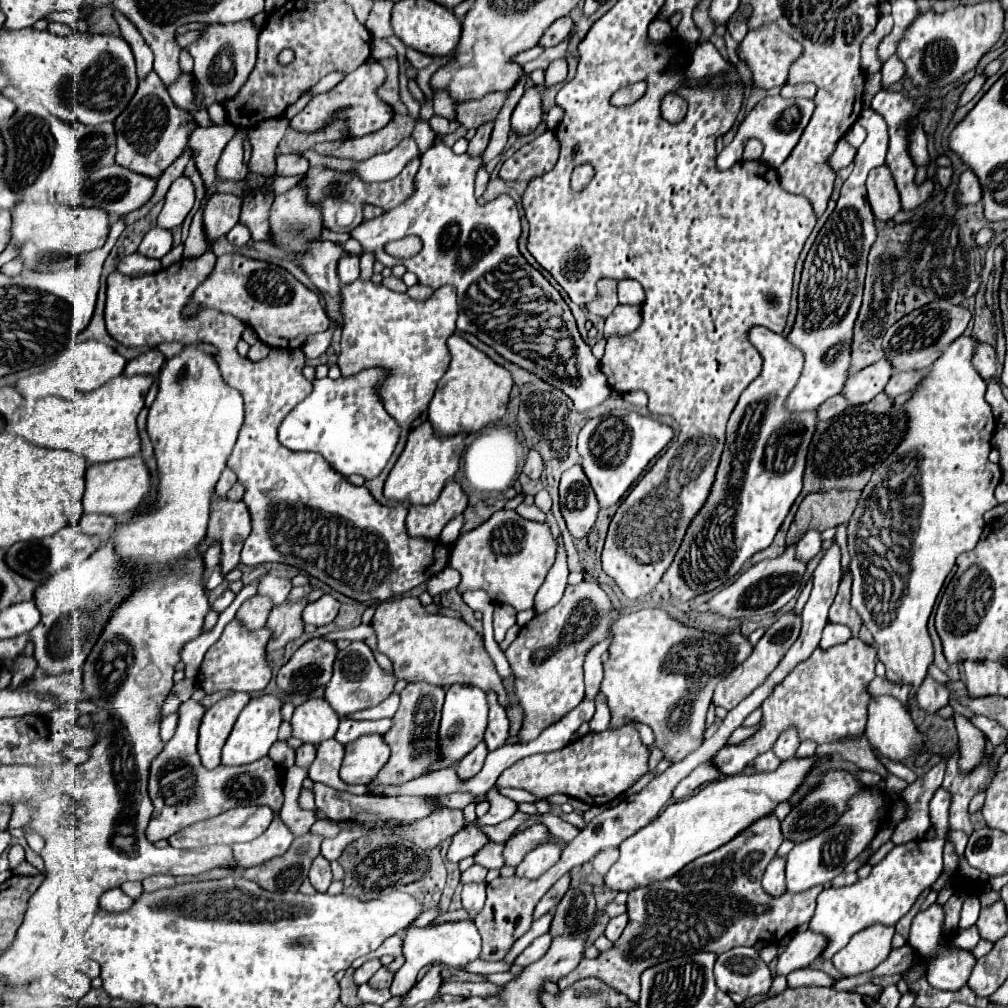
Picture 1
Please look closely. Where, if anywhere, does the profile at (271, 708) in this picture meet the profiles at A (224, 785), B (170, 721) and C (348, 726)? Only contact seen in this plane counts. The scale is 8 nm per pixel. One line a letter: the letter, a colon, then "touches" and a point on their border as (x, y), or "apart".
A: touches (244, 763)
B: apart
C: apart

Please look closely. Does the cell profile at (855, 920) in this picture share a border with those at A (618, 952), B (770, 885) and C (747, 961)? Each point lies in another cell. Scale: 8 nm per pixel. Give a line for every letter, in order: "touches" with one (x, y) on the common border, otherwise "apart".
A: touches (816, 905)
B: apart
C: apart

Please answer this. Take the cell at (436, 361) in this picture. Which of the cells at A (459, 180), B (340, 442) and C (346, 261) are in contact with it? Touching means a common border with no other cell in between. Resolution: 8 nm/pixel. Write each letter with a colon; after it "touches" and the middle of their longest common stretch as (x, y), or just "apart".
A: touches (456, 299)
B: touches (382, 389)
C: touches (351, 282)

